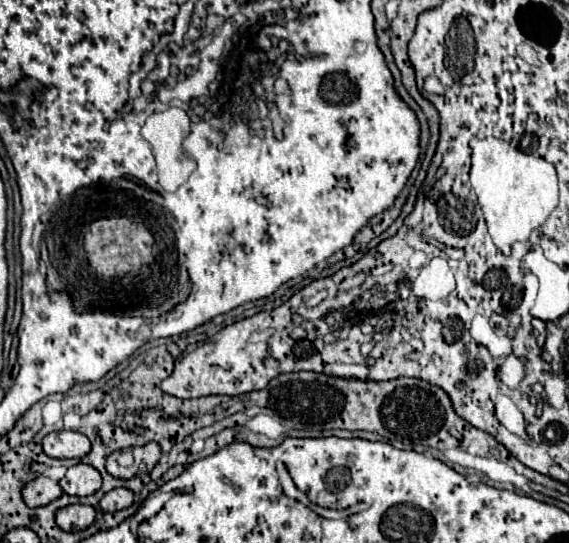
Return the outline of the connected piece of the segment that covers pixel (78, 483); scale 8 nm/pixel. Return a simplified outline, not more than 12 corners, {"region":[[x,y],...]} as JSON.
{"region":[[91,465],[67,469],[59,485],[67,495],[87,497],[101,487]]}

